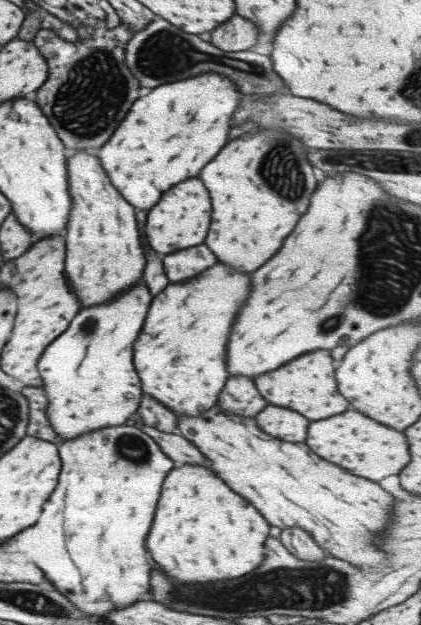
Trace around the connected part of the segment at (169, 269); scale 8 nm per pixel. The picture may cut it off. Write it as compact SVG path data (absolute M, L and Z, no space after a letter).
M203 244L163 256L163 272L169 282L187 280L213 264L215 264L215 256Z

